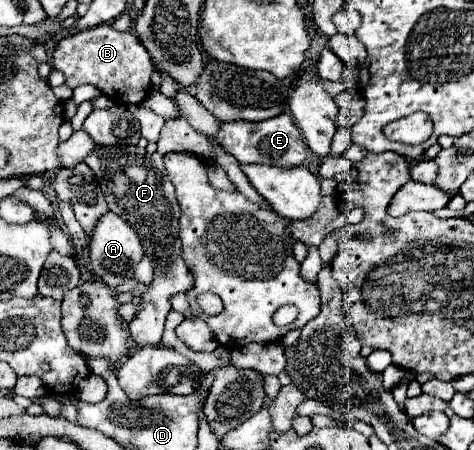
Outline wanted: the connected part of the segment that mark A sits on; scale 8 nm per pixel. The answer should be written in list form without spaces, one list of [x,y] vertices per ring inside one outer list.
[[[104,213],[96,221],[96,227],[90,235],[88,251],[90,251],[90,261],[88,261],[90,271],[98,279],[102,279],[108,287],[118,287],[124,281],[132,279],[136,263],[144,257],[144,251],[142,251],[142,245],[140,245],[140,239],[138,239],[136,231],[122,217],[118,217],[116,213]]]

